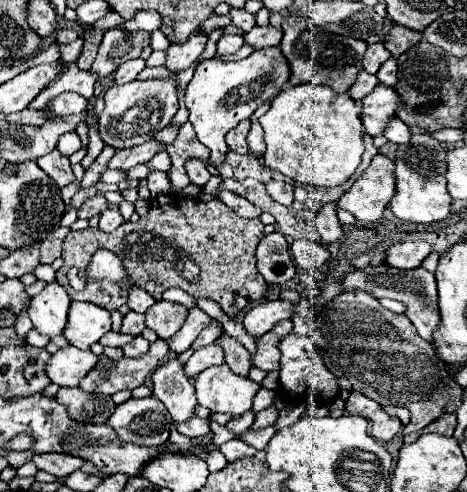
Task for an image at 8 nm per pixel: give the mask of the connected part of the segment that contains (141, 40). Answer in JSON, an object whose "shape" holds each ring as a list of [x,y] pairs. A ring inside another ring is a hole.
{"shape":[[[112,28],[104,32],[98,56],[92,64],[92,74],[104,78],[116,70],[126,60],[138,58],[140,52],[150,44],[150,32],[136,30],[128,32],[126,28]]]}

